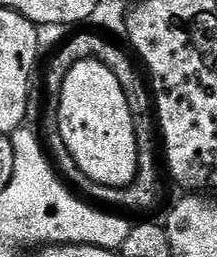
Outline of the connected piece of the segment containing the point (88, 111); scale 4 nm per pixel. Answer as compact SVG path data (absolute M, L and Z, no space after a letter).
M82 61L65 75L65 83L59 86L59 134L65 147L69 147L69 155L73 155L79 173L96 181L96 186L126 189L135 181L139 148L131 102L115 70L105 67L105 63Z

